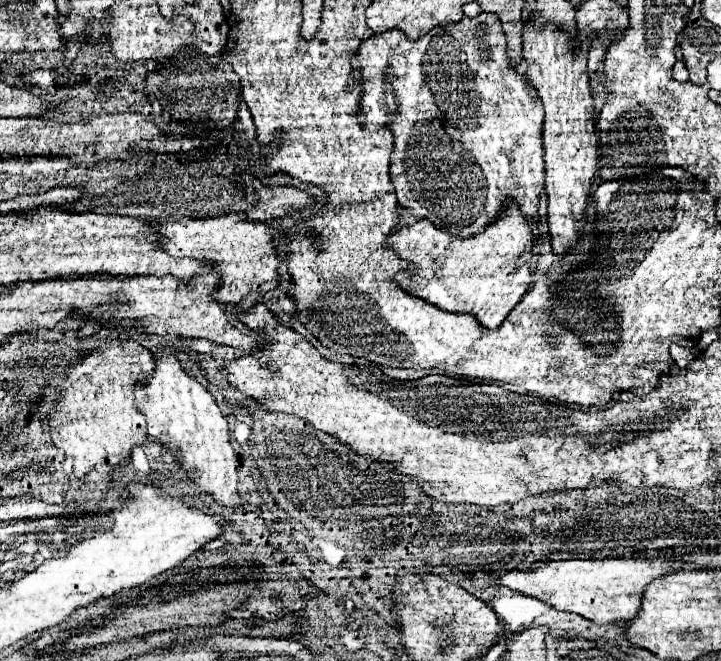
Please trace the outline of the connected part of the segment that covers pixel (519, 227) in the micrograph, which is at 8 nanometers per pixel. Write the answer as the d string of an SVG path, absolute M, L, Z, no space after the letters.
M507 199L499 217L493 219L489 225L483 227L483 231L471 235L471 237L455 237L447 229L435 227L429 219L419 219L417 223L409 227L397 229L389 237L389 245L407 261L415 263L415 273L399 273L395 275L395 281L407 289L407 293L417 295L425 299L431 305L437 305L439 309L451 311L451 313L471 313L477 317L477 321L483 327L495 329L501 325L501 321L509 315L509 311L521 301L525 295L529 281L531 281L531 265L539 259L539 239L531 233L531 225L527 217L521 213L519 205L513 199Z

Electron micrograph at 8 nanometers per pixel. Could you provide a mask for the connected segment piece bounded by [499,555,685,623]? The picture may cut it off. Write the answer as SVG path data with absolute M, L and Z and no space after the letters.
M683 555L539 561L529 571L507 571L499 581L513 591L553 605L557 611L571 611L593 623L627 623L637 617L645 587L661 575L681 569L683 563Z

